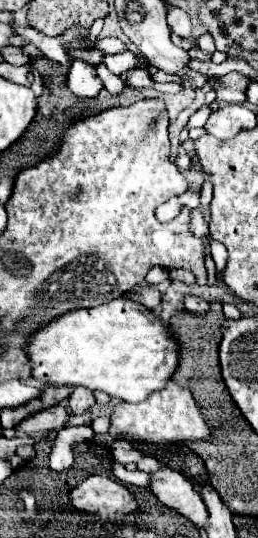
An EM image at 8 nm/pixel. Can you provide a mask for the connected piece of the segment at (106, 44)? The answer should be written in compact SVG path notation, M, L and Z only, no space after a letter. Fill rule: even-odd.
M103 38L103 40L97 40L93 44L87 44L87 48L95 48L95 50L101 50L105 56L107 54L115 54L115 52L125 52L127 46L123 40L119 38Z

